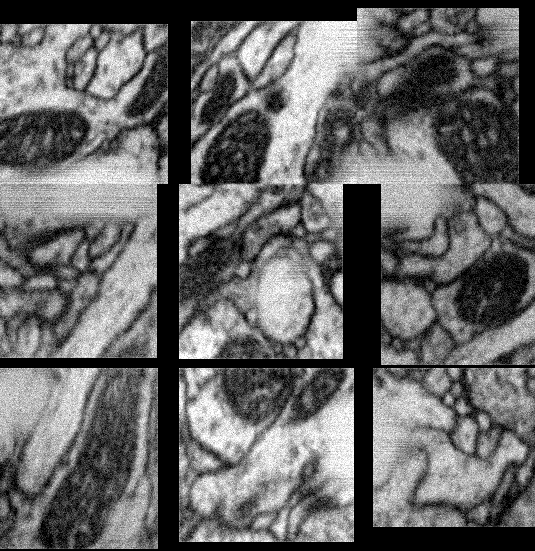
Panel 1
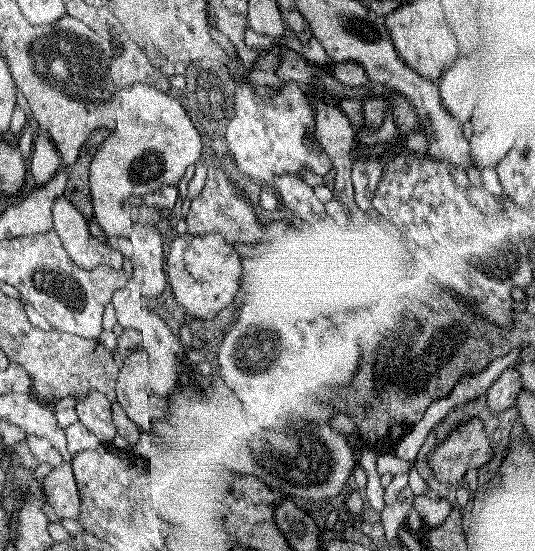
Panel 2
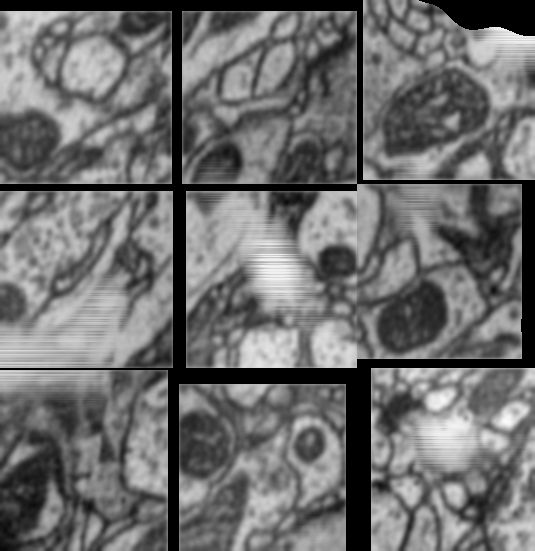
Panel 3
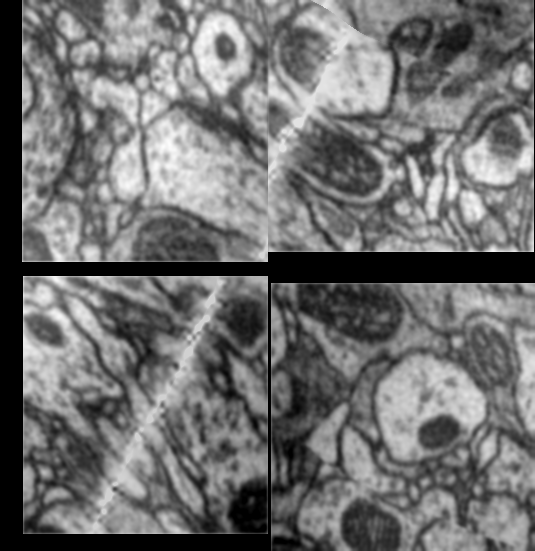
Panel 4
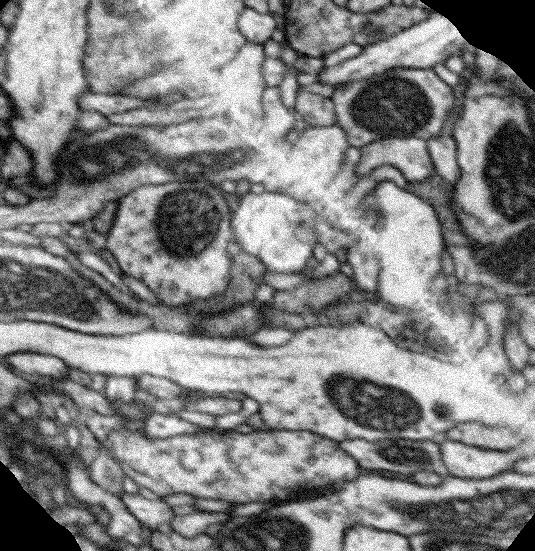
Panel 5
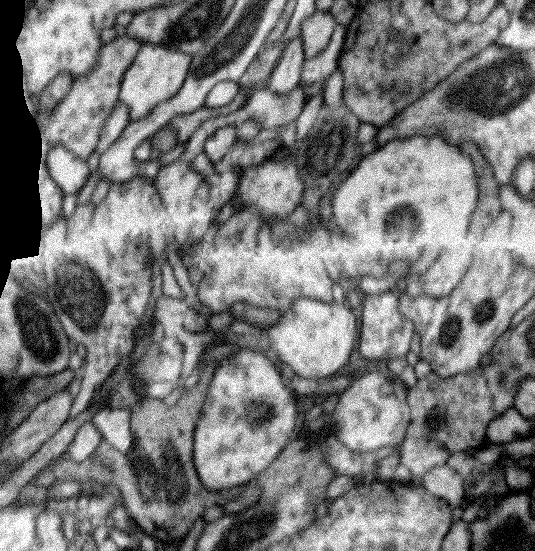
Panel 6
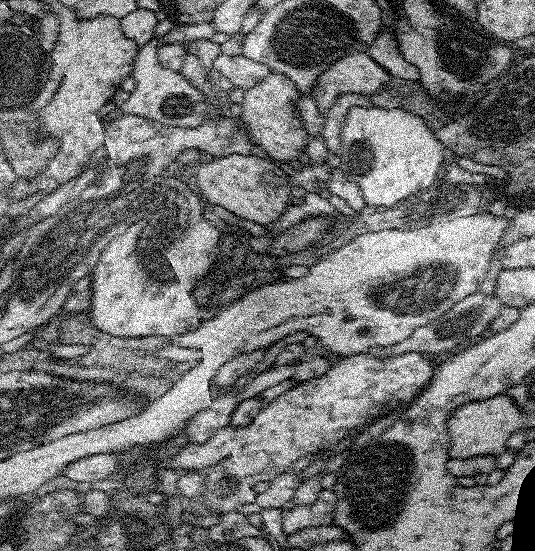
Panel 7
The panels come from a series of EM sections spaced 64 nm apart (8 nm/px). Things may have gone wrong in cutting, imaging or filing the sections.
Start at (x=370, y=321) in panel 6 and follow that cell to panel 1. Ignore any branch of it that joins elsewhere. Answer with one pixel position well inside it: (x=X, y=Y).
(x=403, y=306)

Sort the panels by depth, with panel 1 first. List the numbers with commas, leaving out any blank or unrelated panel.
1, 5, 7, 3, 4, 2, 6

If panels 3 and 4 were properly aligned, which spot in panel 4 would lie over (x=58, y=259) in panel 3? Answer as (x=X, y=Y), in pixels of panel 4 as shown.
(x=207, y=454)

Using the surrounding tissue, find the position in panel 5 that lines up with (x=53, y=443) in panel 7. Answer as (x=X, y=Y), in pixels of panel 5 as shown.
(x=15, y=325)

